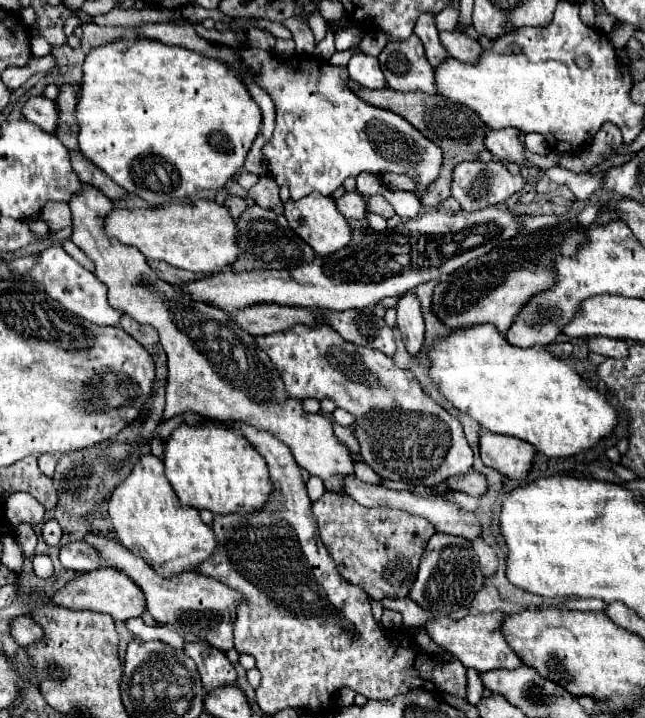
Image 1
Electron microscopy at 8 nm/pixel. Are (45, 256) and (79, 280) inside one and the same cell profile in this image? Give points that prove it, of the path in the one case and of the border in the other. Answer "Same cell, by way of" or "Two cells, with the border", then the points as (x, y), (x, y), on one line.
Same cell, by way of (55, 263), (71, 265), (77, 281)

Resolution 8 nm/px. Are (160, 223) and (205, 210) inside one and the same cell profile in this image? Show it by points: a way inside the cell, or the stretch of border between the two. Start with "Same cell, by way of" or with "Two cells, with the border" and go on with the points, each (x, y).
Same cell, by way of (166, 217), (190, 219)

